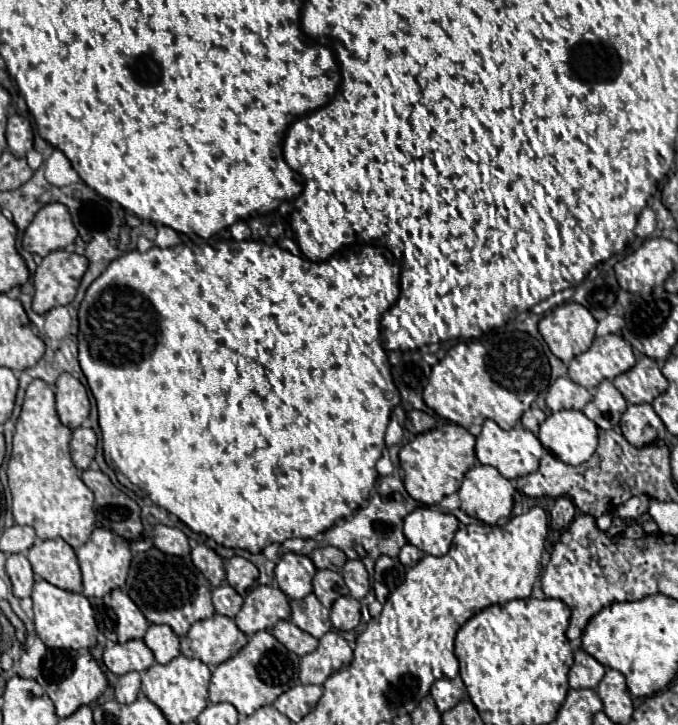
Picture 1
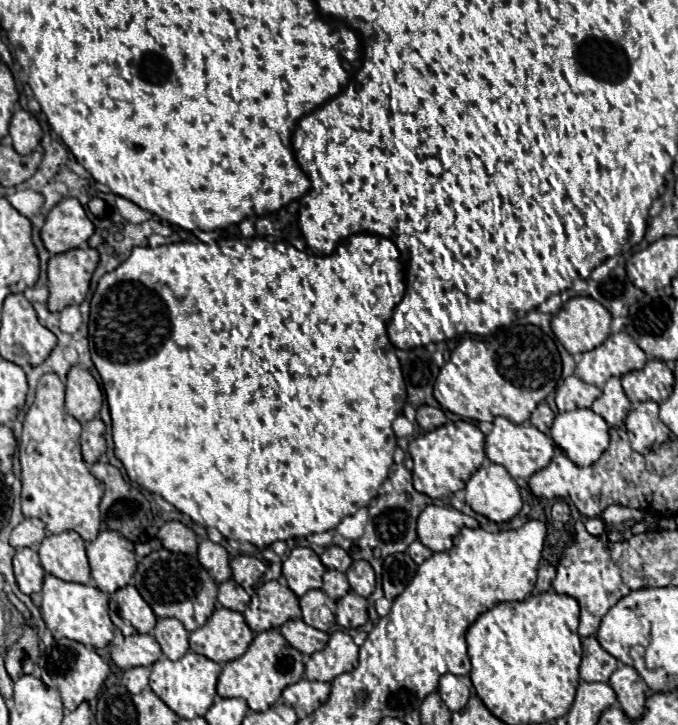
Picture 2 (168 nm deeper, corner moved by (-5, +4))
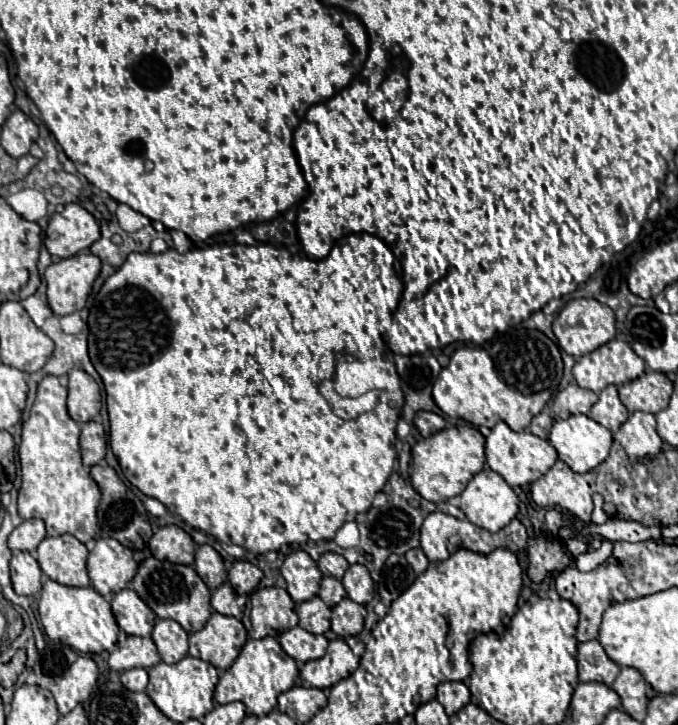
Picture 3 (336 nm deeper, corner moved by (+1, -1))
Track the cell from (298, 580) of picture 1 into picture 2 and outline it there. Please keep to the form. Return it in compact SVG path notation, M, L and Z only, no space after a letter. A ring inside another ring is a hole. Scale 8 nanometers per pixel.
M294 547L290 551L290 555L286 557L286 561L282 563L282 571L288 581L288 587L298 597L302 597L304 593L308 593L312 589L322 587L322 575L324 575L326 567L322 565L320 557L312 549Z

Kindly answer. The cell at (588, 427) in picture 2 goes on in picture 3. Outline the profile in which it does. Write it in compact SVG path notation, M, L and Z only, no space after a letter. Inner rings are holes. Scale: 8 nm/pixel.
M578 414L566 420L554 420L548 442L556 448L558 458L562 458L562 462L566 462L574 472L588 472L608 458L612 446L612 432L602 424L594 422L592 418Z

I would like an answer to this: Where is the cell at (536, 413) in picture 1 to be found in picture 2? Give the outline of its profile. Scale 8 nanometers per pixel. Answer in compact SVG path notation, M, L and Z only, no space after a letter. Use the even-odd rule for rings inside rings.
M542 403L542 405L532 413L532 417L530 417L530 423L532 423L536 429L540 429L542 433L546 433L546 435L550 435L552 421L554 421L554 413L552 413L550 407L546 407L544 403Z

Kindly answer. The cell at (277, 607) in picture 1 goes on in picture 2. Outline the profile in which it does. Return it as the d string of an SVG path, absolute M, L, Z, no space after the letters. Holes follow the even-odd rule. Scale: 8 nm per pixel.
M266 581L254 591L244 617L254 633L262 633L278 629L290 619L302 619L302 611L298 597L288 585L280 581Z

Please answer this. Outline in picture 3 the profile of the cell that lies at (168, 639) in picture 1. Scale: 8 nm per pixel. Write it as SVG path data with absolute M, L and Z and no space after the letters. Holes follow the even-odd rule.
M156 620L152 640L166 664L178 664L188 654L188 634L174 620Z

